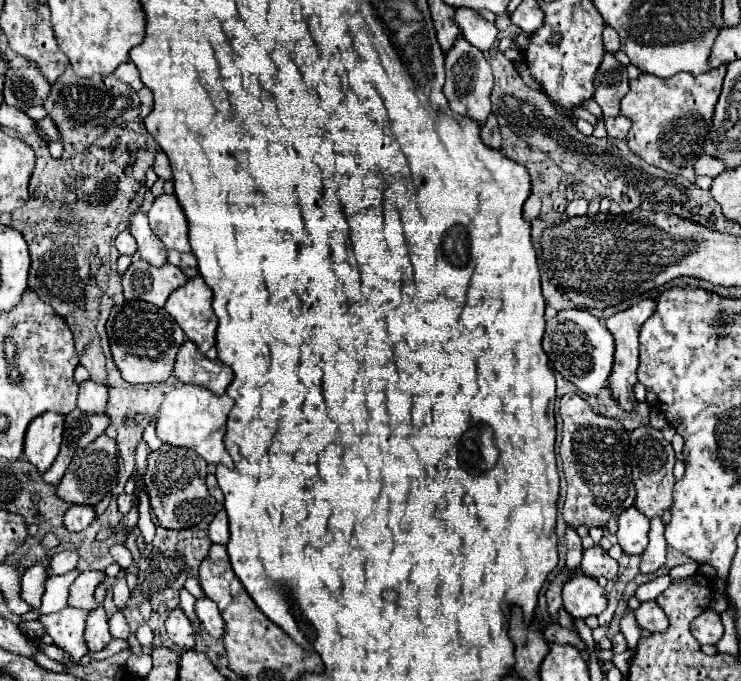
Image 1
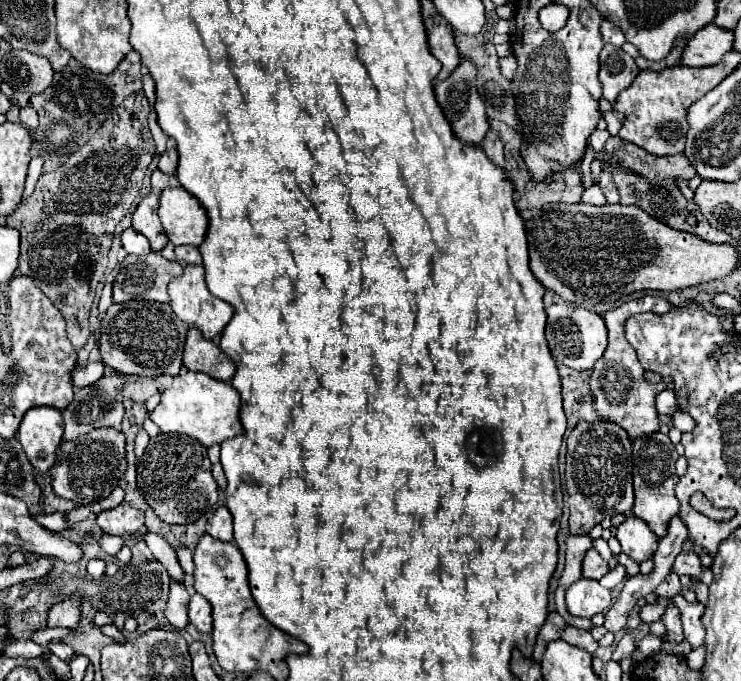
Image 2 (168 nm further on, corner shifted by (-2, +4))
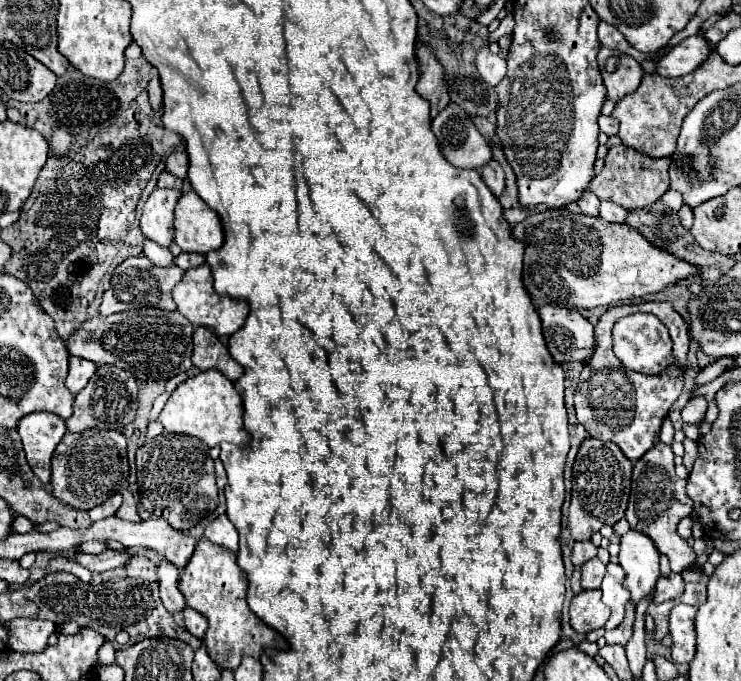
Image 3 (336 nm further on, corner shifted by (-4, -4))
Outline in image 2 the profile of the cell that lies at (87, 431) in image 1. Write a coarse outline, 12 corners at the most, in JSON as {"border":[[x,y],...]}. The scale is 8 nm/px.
{"border":[[118,374],[76,390],[62,412],[62,440],[94,428],[120,428]]}

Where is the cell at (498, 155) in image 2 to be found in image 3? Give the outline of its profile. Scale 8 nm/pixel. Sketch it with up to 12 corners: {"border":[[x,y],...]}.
{"border":[[496,160],[480,170],[494,196],[504,190],[504,172]]}

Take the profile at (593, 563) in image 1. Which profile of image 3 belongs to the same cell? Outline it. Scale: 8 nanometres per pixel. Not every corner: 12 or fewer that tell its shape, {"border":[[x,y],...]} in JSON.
{"border":[[598,558],[582,564],[582,588],[600,588],[606,566]]}

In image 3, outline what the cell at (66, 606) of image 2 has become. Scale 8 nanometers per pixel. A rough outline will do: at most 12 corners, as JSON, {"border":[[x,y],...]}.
{"border":[[16,618],[8,630],[8,648],[42,652],[54,624]]}

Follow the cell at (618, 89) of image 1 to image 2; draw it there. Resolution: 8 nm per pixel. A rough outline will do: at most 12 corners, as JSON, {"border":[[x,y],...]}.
{"border":[[612,44],[600,52],[604,98],[614,104],[638,76],[634,58]]}

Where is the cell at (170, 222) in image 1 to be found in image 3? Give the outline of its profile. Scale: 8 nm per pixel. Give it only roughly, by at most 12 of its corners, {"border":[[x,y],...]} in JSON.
{"border":[[194,192],[176,204],[176,244],[208,254],[224,244],[216,212]]}

